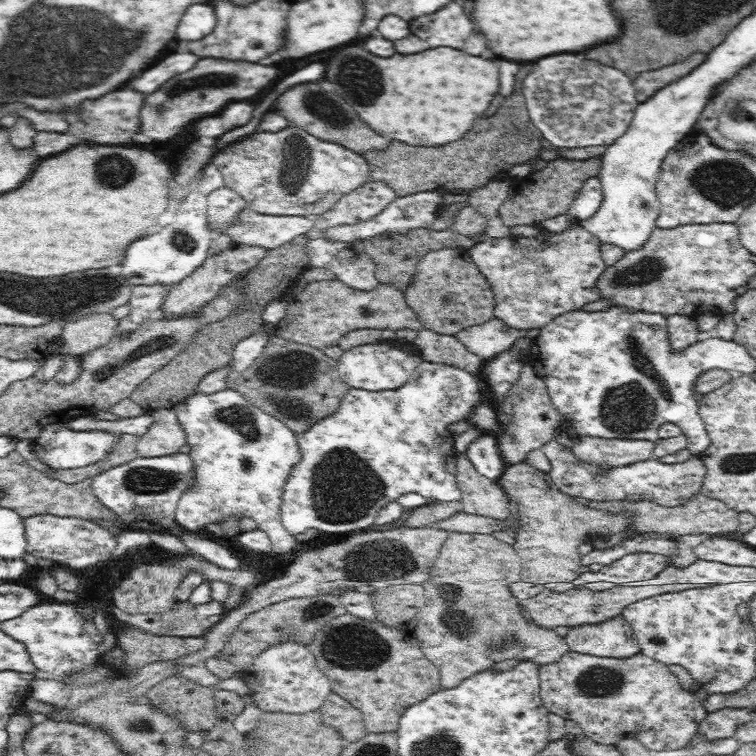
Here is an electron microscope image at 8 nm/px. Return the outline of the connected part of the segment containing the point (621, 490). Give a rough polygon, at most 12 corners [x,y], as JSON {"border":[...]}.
{"border":[[550,440],[549,477],[579,500],[686,504],[704,484],[693,456],[600,467]]}

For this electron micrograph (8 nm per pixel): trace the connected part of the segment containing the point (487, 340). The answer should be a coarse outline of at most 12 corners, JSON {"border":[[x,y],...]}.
{"border":[[496,317],[455,335],[486,360],[515,347],[520,330]]}

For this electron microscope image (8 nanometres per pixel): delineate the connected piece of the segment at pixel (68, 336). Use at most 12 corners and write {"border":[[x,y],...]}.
{"border":[[112,313],[62,322],[57,349],[79,356],[117,335]]}

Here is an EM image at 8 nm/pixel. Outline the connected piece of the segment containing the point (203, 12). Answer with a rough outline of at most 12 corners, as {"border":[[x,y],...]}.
{"border":[[193,4],[178,24],[180,40],[200,40],[212,28],[212,4]]}

